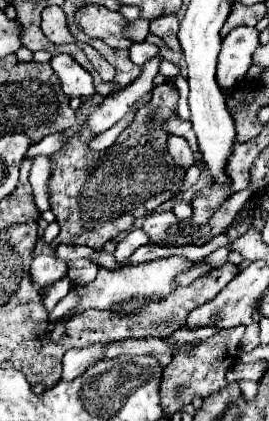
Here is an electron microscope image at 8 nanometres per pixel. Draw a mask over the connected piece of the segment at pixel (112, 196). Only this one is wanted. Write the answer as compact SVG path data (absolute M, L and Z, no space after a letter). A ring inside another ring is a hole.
M161 83L153 89L153 97L147 105L139 107L135 113L135 119L129 123L129 127L117 137L117 141L103 151L93 151L89 147L89 141L95 137L87 123L83 123L83 127L67 141L67 145L55 153L53 159L53 175L49 181L49 189L51 189L51 211L57 217L57 223L61 227L61 233L57 235L57 239L51 243L51 247L57 247L59 243L69 243L69 245L87 245L91 249L101 249L105 245L105 241L109 239L117 239L123 233L129 231L129 227L135 223L135 219L145 217L147 211L147 201L153 199L153 209L165 201L169 201L173 197L173 191L177 191L183 181L185 181L185 169L175 165L173 161L155 161L155 135L151 135L151 131L147 129L147 117L149 113L153 113L153 109L161 109L161 115L171 115L177 111L177 99L179 91L175 85L171 83Z

